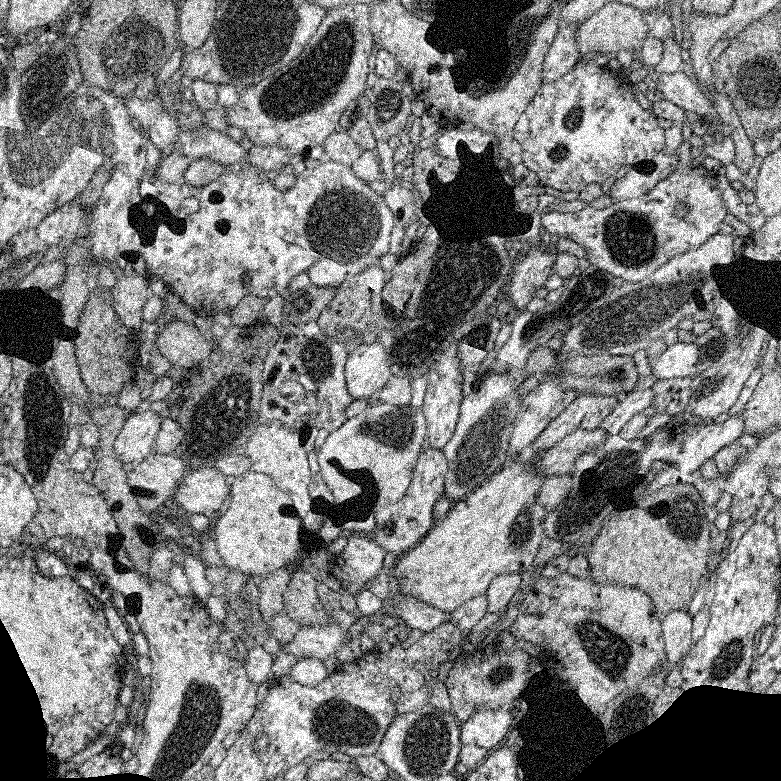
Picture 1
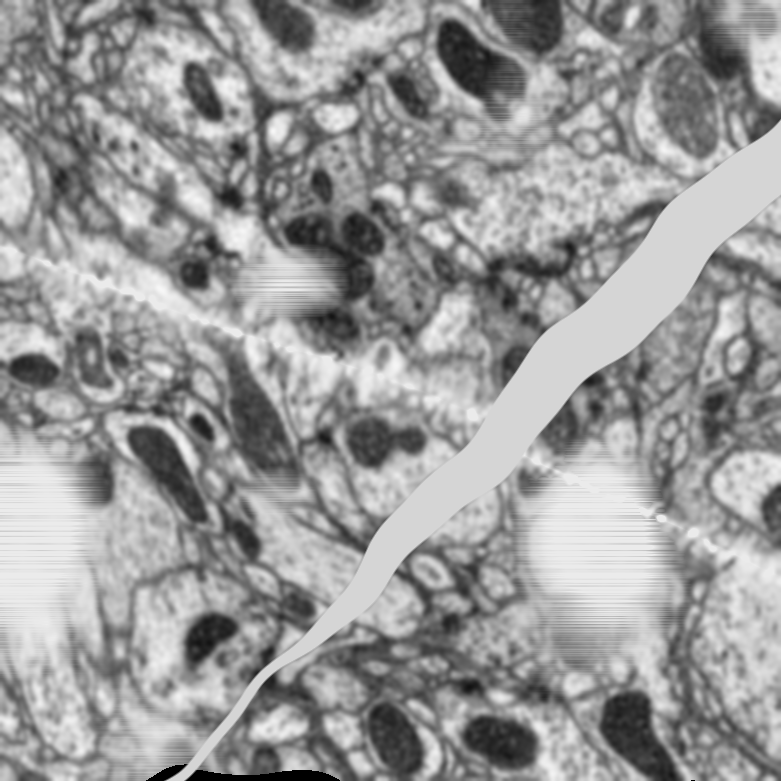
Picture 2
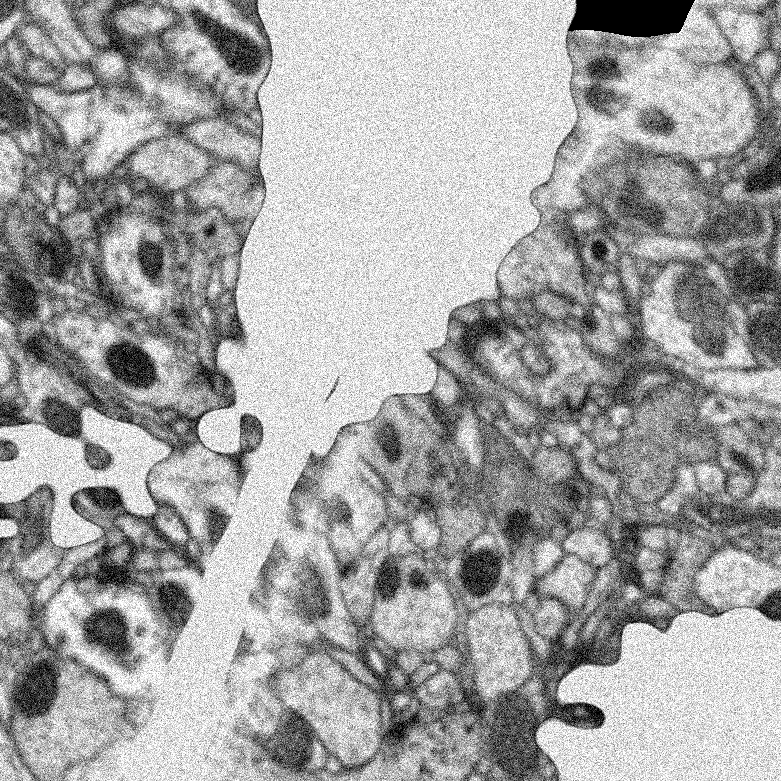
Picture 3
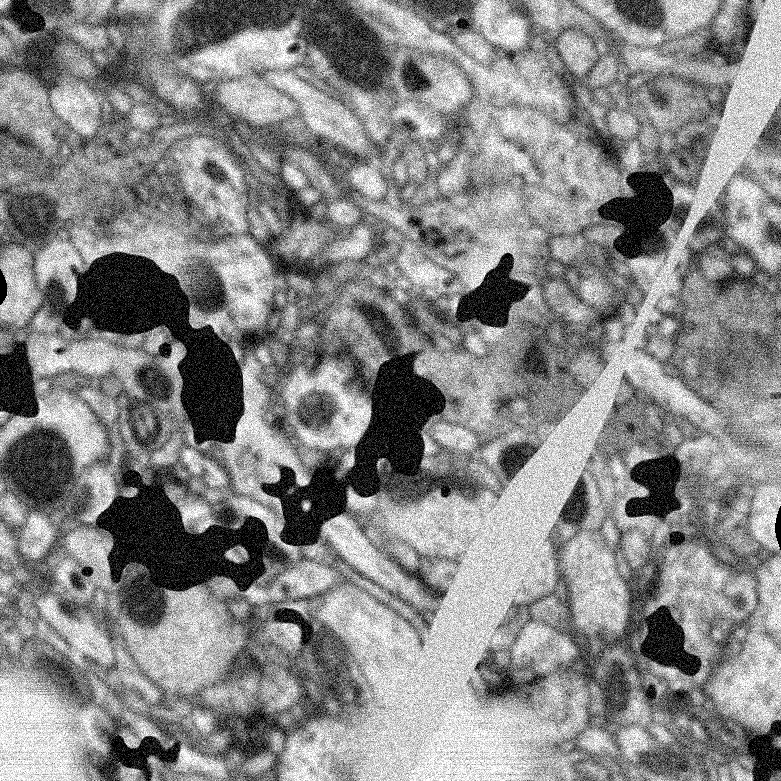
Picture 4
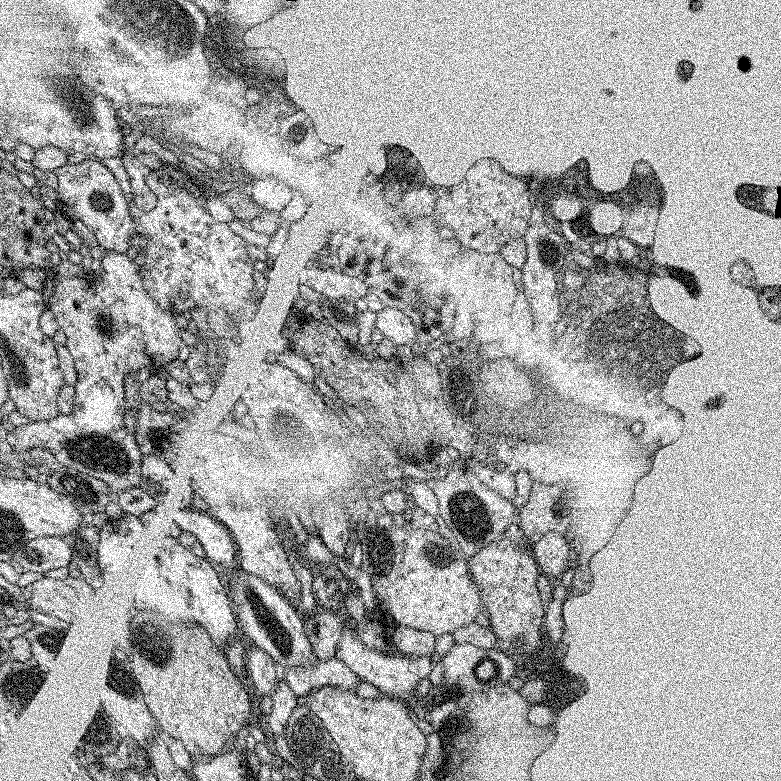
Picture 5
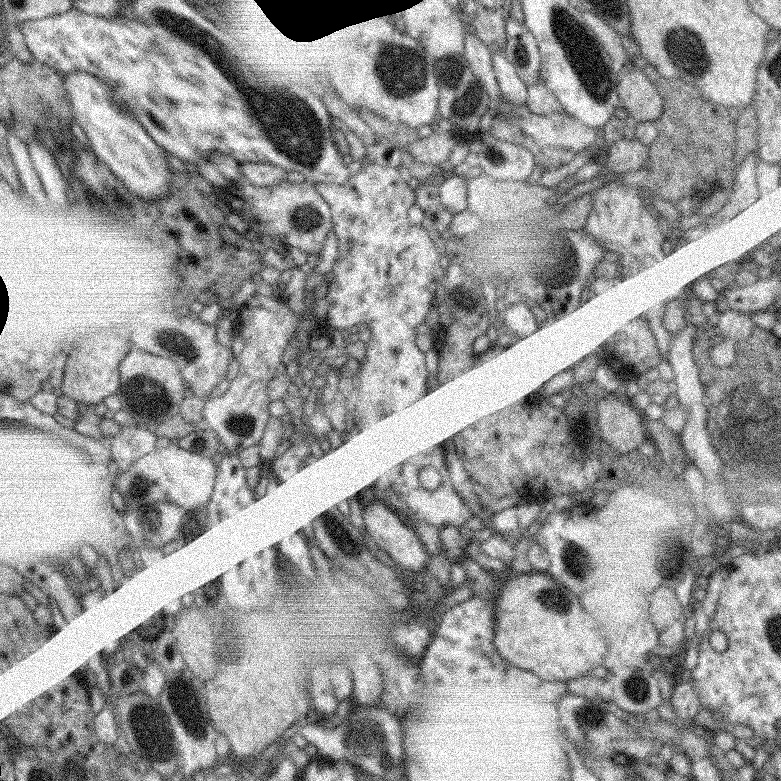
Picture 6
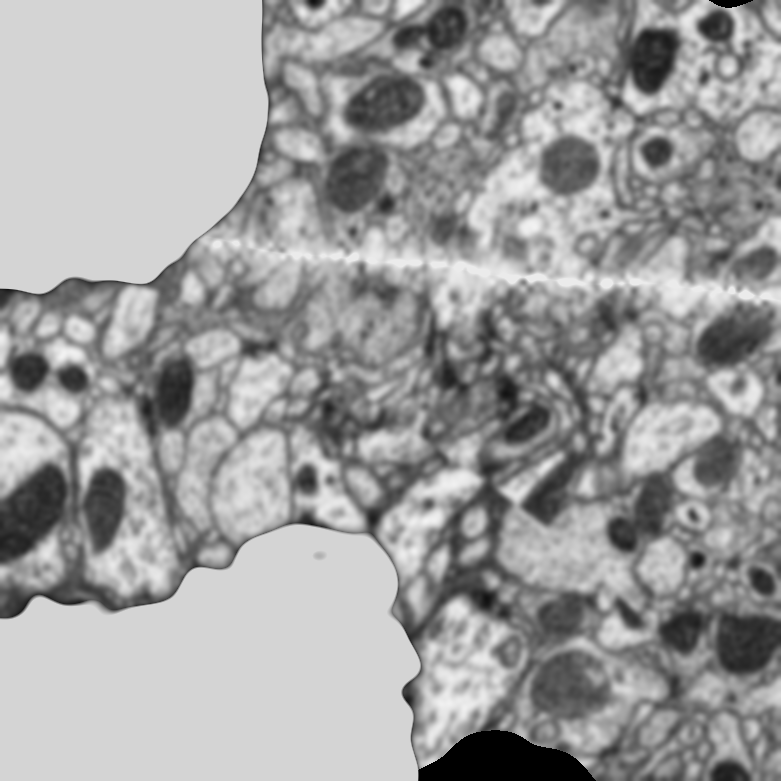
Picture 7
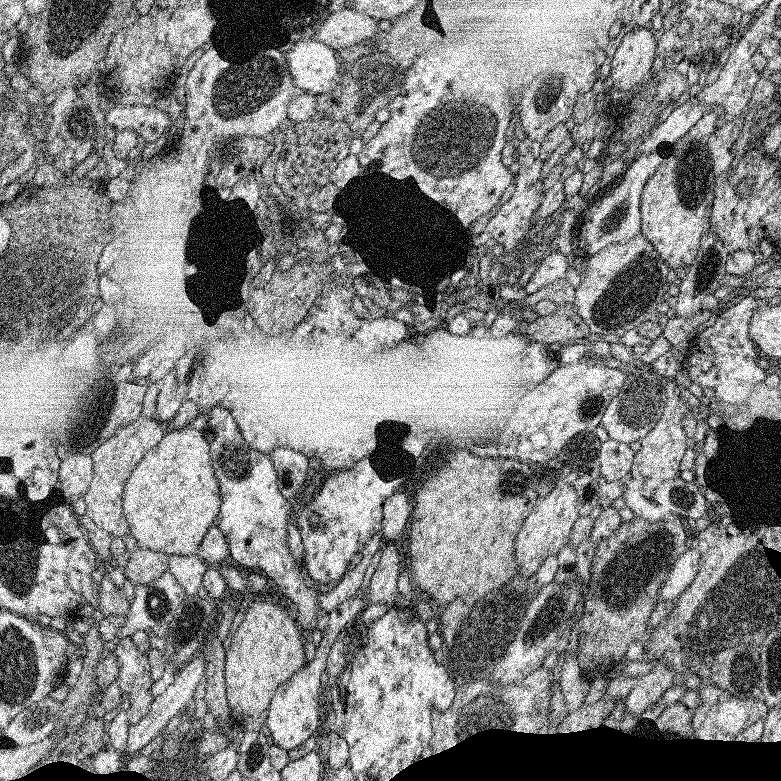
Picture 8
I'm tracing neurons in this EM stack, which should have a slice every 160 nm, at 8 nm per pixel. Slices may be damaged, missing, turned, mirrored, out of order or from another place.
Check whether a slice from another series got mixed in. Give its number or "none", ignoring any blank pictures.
none

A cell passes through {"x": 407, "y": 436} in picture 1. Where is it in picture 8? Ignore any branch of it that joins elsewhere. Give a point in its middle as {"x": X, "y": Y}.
{"x": 171, "y": 496}

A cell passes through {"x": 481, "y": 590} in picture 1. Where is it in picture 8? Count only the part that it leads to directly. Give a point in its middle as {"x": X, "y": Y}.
{"x": 271, "y": 643}

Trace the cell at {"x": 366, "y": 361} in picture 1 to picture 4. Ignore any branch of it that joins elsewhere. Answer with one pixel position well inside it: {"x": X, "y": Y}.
{"x": 460, "y": 439}

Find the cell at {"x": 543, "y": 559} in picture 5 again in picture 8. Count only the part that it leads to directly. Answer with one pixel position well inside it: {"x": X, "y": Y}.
{"x": 75, "y": 471}

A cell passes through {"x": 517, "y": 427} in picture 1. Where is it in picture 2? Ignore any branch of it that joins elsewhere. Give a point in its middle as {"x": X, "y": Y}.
{"x": 203, "y": 384}

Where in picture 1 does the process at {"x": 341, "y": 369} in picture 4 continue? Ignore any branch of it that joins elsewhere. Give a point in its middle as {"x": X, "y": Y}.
{"x": 441, "y": 404}

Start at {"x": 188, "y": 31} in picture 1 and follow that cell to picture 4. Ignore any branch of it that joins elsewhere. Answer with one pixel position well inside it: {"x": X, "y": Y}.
{"x": 580, "y": 53}

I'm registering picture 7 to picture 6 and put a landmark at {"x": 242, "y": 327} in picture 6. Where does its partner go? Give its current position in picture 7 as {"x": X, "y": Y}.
{"x": 691, "y": 263}

